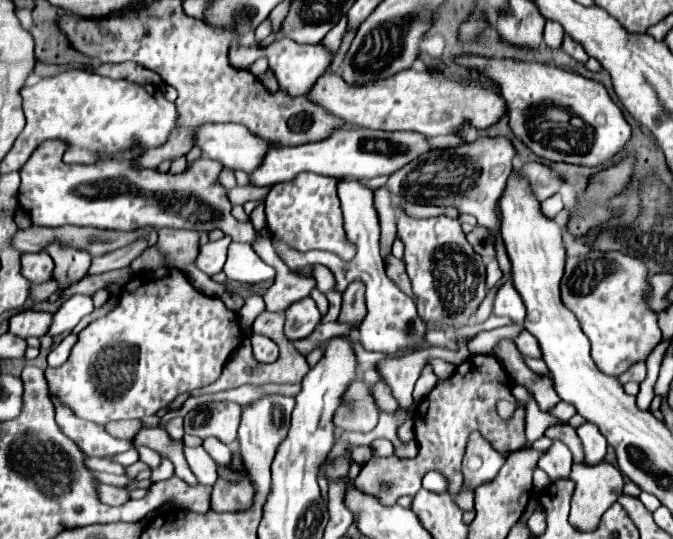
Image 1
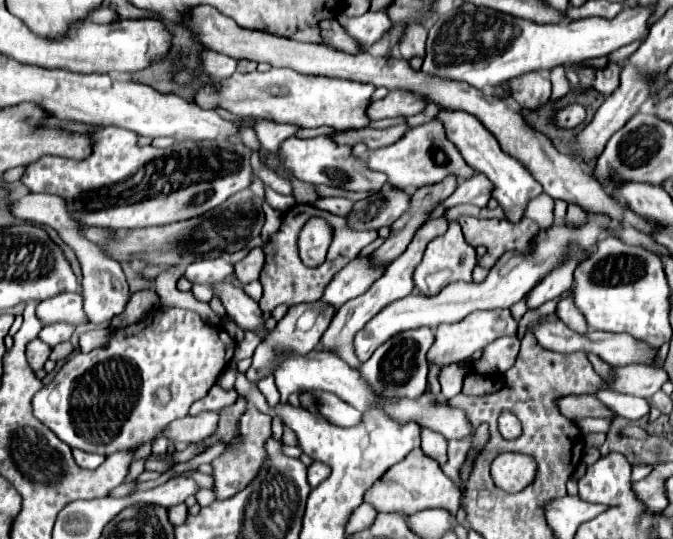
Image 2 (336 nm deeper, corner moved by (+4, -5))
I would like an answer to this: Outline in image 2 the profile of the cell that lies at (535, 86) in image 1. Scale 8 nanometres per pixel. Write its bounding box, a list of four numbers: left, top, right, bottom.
[556,104,586,128]

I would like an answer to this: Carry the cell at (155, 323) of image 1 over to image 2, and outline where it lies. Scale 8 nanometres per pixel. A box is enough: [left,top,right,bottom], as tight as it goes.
[34,308,236,456]

